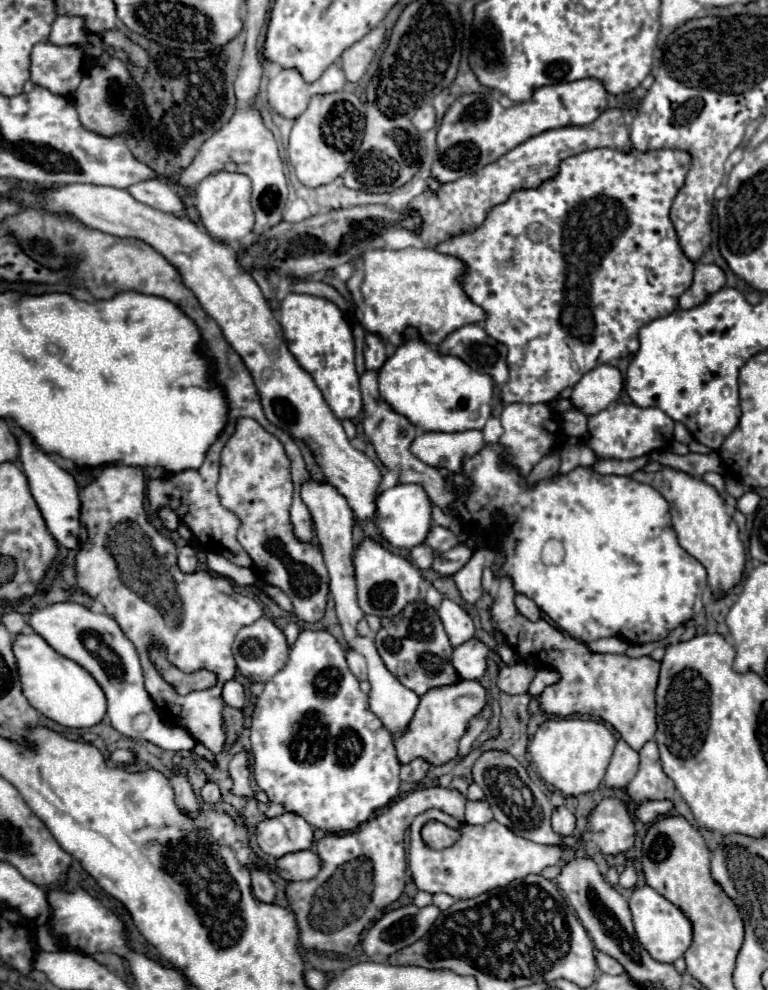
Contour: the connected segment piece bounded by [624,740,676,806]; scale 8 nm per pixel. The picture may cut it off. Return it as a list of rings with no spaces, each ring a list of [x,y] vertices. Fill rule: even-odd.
[[[650,740],[640,750],[640,770],[628,782],[624,792],[630,796],[632,804],[642,804],[648,800],[670,800],[676,794],[674,782],[664,774],[658,756],[656,740]]]

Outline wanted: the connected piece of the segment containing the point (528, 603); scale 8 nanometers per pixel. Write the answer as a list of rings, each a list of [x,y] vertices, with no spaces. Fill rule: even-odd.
[[[516,594],[514,602],[516,602],[518,612],[524,614],[526,618],[530,618],[530,620],[538,620],[538,618],[540,618],[540,608],[538,608],[528,596],[524,596],[524,594]]]

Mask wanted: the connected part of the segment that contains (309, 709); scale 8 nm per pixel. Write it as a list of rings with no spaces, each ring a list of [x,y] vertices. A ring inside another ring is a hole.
[[[302,630],[298,634],[296,642],[290,646],[290,660],[288,660],[286,668],[282,668],[270,682],[266,682],[264,692],[258,696],[258,702],[256,702],[256,708],[252,714],[252,728],[250,728],[250,742],[252,742],[252,756],[254,756],[254,778],[256,778],[256,784],[260,786],[260,790],[264,790],[268,794],[270,802],[284,804],[286,812],[300,814],[308,824],[312,824],[324,832],[332,832],[332,834],[354,830],[358,824],[366,822],[374,810],[384,808],[390,800],[394,800],[398,796],[398,790],[400,790],[400,778],[398,778],[400,762],[396,758],[392,734],[384,728],[382,720],[370,712],[368,696],[360,690],[358,680],[348,670],[344,654],[346,652],[342,650],[338,640],[328,630]]]

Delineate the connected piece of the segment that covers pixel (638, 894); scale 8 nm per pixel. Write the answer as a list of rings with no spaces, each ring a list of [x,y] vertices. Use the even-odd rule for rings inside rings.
[[[650,886],[634,888],[630,896],[630,912],[632,912],[632,922],[636,928],[636,936],[640,940],[640,946],[658,962],[672,964],[676,958],[684,956],[692,942],[692,924],[690,920],[682,914],[680,908],[676,908],[672,902],[668,902],[664,896],[660,896],[656,890]]]

